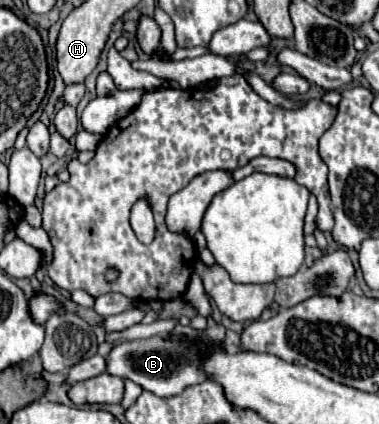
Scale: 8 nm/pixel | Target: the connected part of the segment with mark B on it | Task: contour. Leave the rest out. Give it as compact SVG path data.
M161 336L131 340L115 346L107 358L107 372L113 376L129 378L135 384L141 384L141 388L163 398L181 394L187 386L209 380L205 372L201 372L201 354L193 352L187 344L165 344Z

